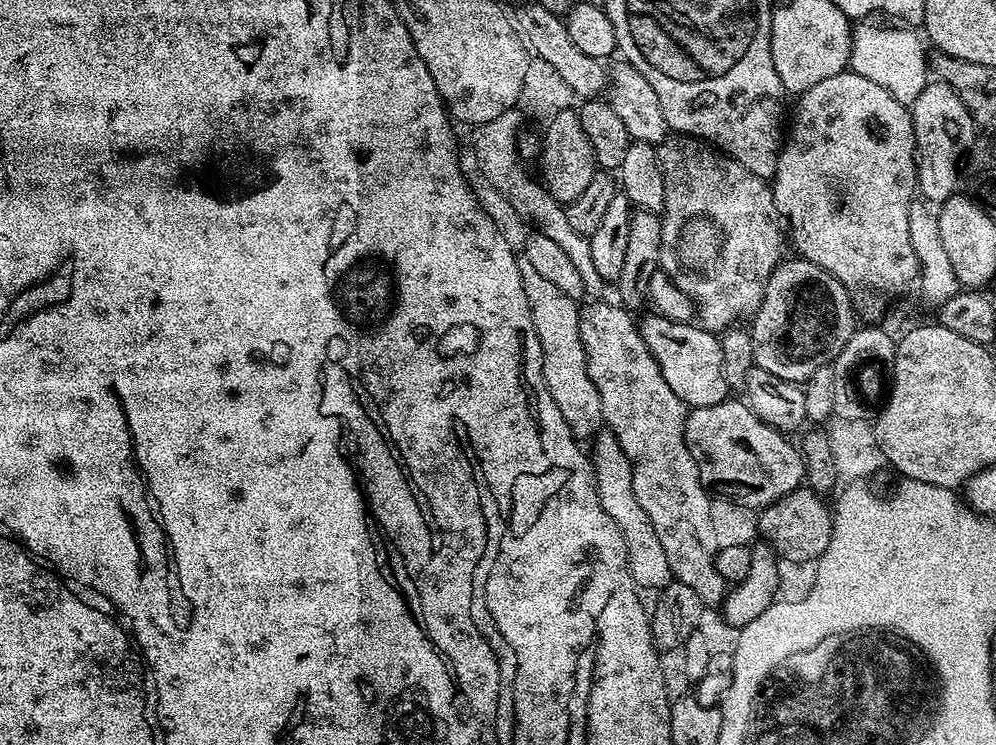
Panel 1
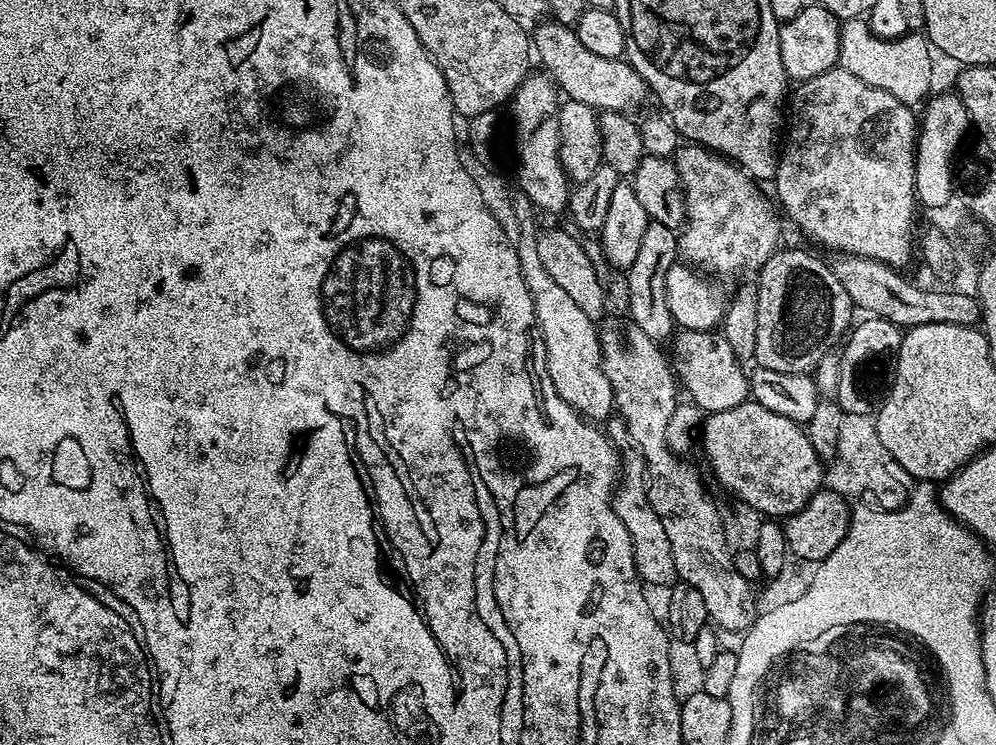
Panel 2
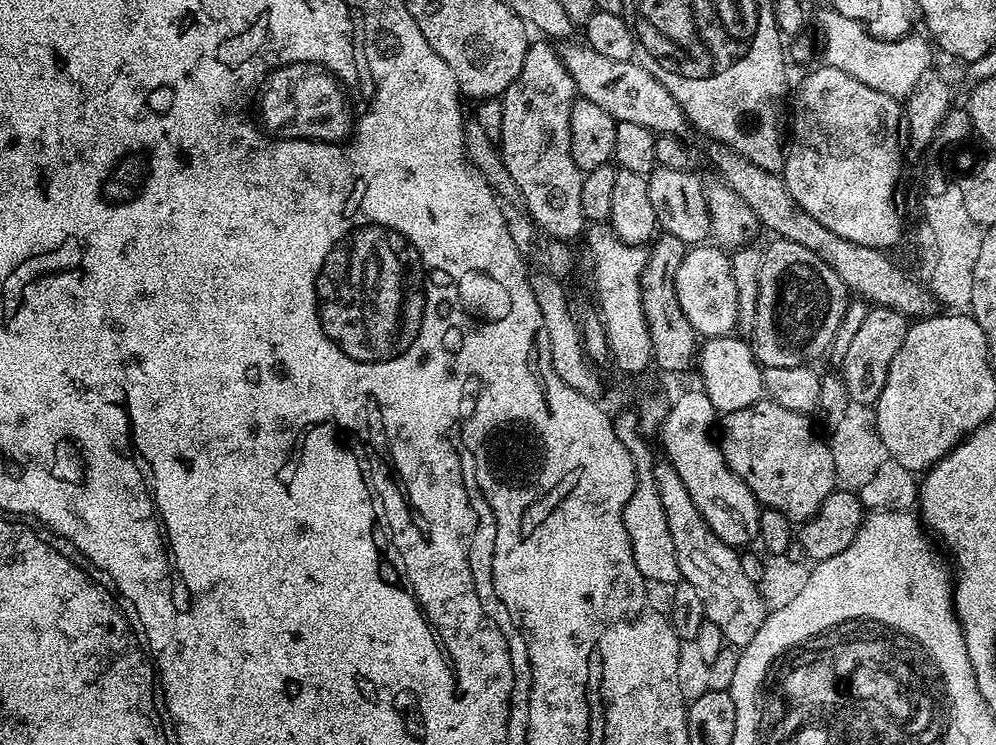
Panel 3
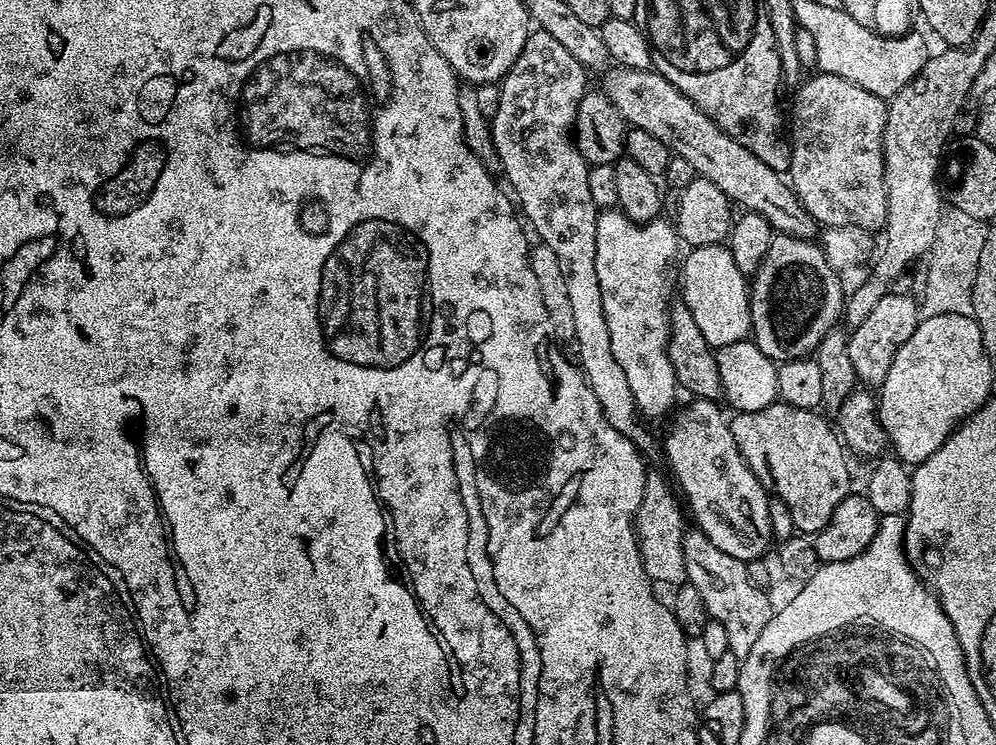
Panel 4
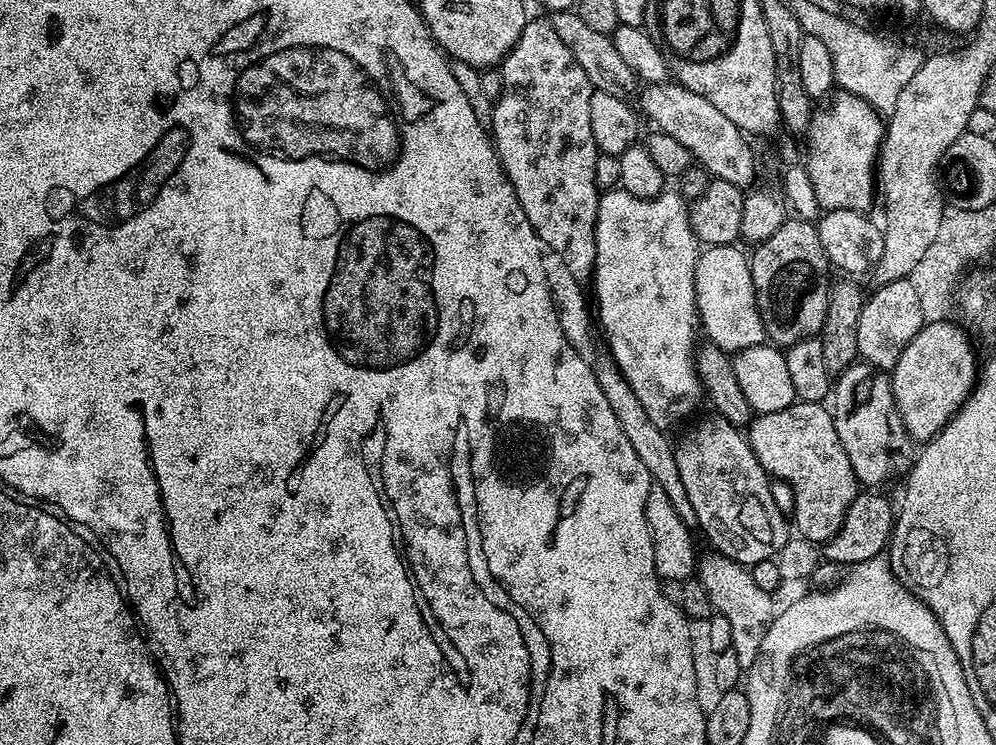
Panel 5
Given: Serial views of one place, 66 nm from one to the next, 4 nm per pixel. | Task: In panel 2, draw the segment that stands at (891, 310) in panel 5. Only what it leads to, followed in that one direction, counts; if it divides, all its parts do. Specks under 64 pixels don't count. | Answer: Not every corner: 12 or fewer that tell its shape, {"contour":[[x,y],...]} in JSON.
{"contour":[[881,316],[851,329],[834,399],[843,415],[873,415],[860,384],[889,371],[902,329]]}

